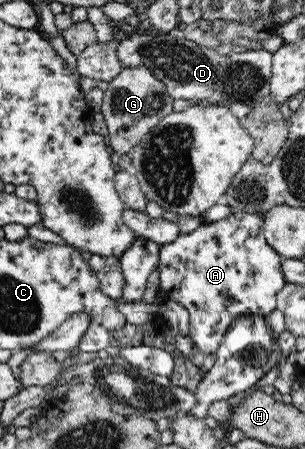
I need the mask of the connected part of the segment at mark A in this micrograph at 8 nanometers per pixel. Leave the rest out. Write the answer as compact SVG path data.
M233 213L217 222L201 224L190 233L160 248L159 304L175 301L188 311L188 332L207 355L215 354L229 324L244 315L269 317L276 309L276 296L285 286L282 257L267 242L264 216Z

